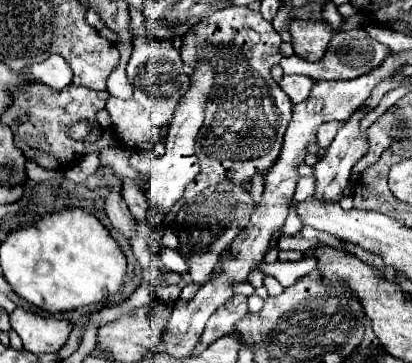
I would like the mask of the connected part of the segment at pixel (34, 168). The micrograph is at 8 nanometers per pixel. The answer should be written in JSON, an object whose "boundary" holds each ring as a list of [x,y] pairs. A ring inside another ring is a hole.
{"boundary":[[[29,160],[25,164],[25,169],[28,177],[34,181],[48,181],[48,179],[58,177],[58,171],[44,171],[38,163]]]}

